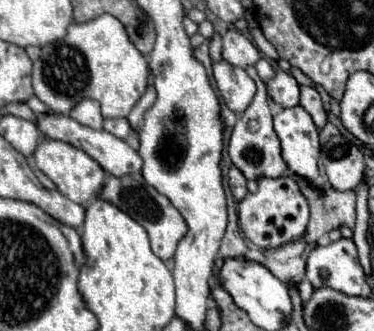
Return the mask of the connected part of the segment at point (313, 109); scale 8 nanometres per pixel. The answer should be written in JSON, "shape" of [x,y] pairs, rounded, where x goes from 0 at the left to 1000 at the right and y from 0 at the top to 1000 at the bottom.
{"shape":[[[802,260],[802,320],[834,350],[845,387],[866,387],[866,375],[877,369],[877,344],[861,320],[861,302],[856,302],[856,284],[829,266],[829,260]]]}

